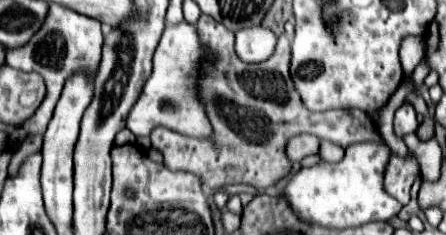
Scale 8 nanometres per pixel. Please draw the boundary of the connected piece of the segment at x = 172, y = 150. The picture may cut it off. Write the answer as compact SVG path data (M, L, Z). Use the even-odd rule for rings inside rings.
M200 16L198 24L198 36L202 44L216 54L216 64L208 64L202 68L200 78L200 100L204 102L208 110L208 118L214 126L214 134L208 140L200 138L188 138L180 136L178 132L170 132L168 128L156 128L152 138L152 148L160 150L164 156L164 166L172 170L186 170L196 174L202 180L202 186L208 190L218 190L228 184L250 184L254 188L268 188L274 186L278 180L286 178L292 170L292 162L286 156L286 142L292 136L298 134L314 134L322 140L330 140L342 148L348 148L356 142L380 142L380 132L376 122L360 110L328 110L328 112L310 112L304 104L300 94L294 88L292 76L290 76L290 40L286 34L280 36L276 52L260 64L246 64L238 58L234 50L234 32L224 28L220 22L212 20L212 16Z

